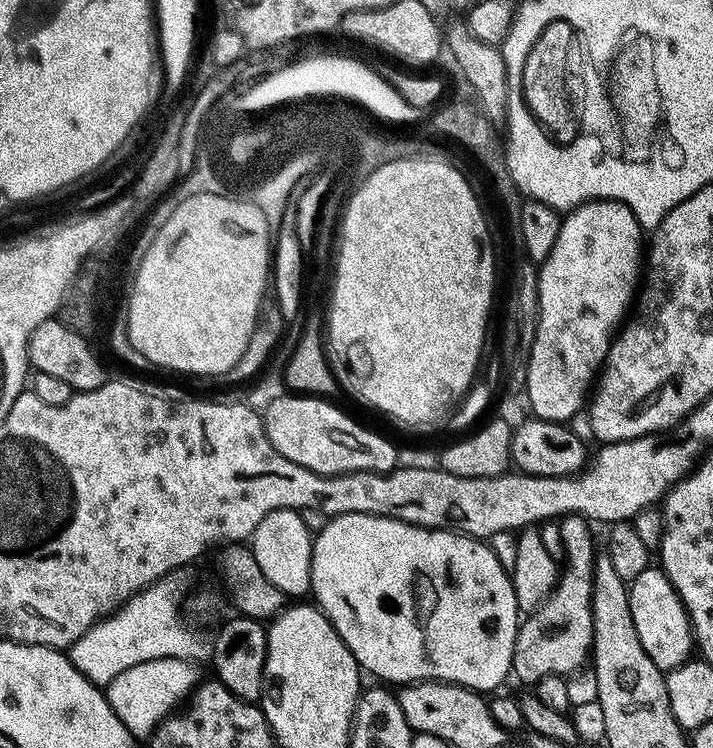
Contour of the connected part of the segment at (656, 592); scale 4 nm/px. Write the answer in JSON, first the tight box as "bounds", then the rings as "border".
{"bounds":[628,566,694,674],"border":[[[650,566],[642,570],[642,574],[638,574],[638,578],[628,584],[628,601],[630,618],[634,618],[634,630],[638,630],[638,642],[642,642],[642,650],[650,654],[654,666],[667,674],[678,666],[687,664],[694,652],[692,624],[688,620],[684,603],[676,593],[676,587],[670,582],[664,569]]]}

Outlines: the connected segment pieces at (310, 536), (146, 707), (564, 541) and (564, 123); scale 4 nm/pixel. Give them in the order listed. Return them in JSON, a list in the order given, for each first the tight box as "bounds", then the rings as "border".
[{"bounds":[250,508,314,598],"border":[[[294,508],[274,510],[270,514],[266,514],[266,518],[262,518],[262,522],[258,522],[258,526],[252,531],[250,537],[250,547],[254,554],[254,562],[258,562],[258,570],[262,570],[262,574],[266,574],[266,578],[270,578],[270,582],[274,582],[274,586],[278,586],[278,590],[282,590],[285,597],[288,598],[307,597],[312,587],[310,562],[312,561],[314,532],[313,529],[308,529],[307,522],[300,516],[303,515]]]},{"bounds":[106,658,198,728],"border":[[[158,658],[150,662],[138,662],[138,666],[122,670],[118,678],[114,678],[114,682],[106,685],[110,706],[114,714],[122,718],[127,728],[131,724],[152,724],[157,728],[191,697],[198,684],[196,668],[197,665],[193,661],[178,658]]]},{"bounds":[511,516,598,686],"border":[[[562,516],[559,517],[558,525],[560,524],[560,532],[558,528],[558,544],[562,549],[564,547],[564,560],[562,558],[562,571],[559,573],[559,580],[554,585],[552,592],[549,596],[542,601],[540,605],[534,609],[533,612],[527,613],[520,621],[520,629],[516,635],[516,641],[514,642],[514,658],[512,659],[511,675],[517,676],[518,679],[524,683],[524,686],[534,686],[542,678],[547,676],[562,676],[565,678],[571,677],[571,672],[576,672],[580,667],[589,663],[592,654],[592,571],[596,565],[596,558],[598,555],[598,549],[596,544],[592,541],[592,528],[593,525],[589,521],[585,520],[582,516]]]},{"bounds":[521,19,578,144],"border":[[[551,19],[547,25],[540,28],[539,38],[525,53],[523,64],[521,92],[528,109],[532,112],[533,119],[553,133],[553,139],[560,144],[568,144],[578,135],[574,112],[573,109],[571,112],[566,96],[566,68],[573,40],[575,42],[576,32],[570,22]]]}]

